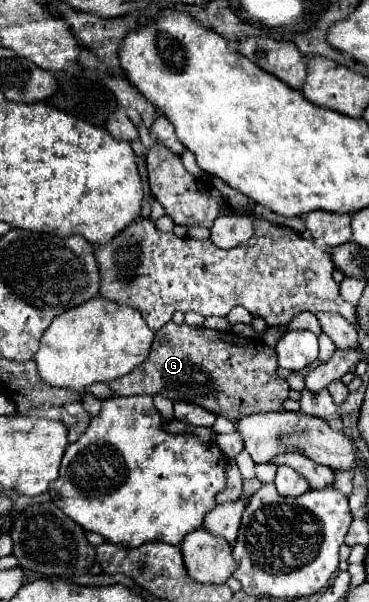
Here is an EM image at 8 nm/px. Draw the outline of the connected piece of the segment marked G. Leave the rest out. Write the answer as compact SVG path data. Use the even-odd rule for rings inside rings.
M166 323L160 331L154 335L152 349L148 353L148 359L138 365L134 371L128 375L114 379L110 383L110 389L114 395L164 395L172 401L190 401L196 403L214 415L226 417L230 421L236 421L244 415L254 415L254 413L266 413L266 411L282 411L282 403L288 399L288 383L286 379L280 379L276 375L278 363L276 363L276 351L264 345L260 339L246 339L230 331L216 331L216 329L206 329L206 327L188 327L176 325L176 323Z

